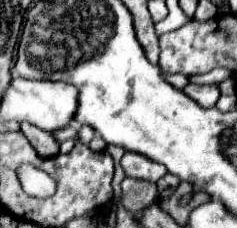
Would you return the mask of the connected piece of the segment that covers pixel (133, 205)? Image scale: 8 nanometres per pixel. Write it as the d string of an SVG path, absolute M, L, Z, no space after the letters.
M124 178L124 182L122 182L122 204L124 204L124 208L128 208L130 212L136 212L136 210L142 210L156 200L158 200L156 184L136 180L136 178Z

